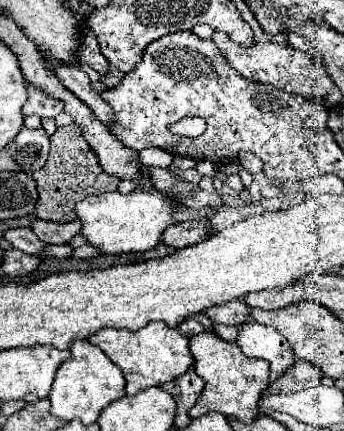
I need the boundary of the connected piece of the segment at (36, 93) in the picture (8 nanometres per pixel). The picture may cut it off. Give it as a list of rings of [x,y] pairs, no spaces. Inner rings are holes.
[[[27,84],[27,92],[29,92],[29,98],[23,106],[23,116],[35,114],[39,118],[55,118],[59,112],[63,112],[63,102],[47,96],[35,84]]]

